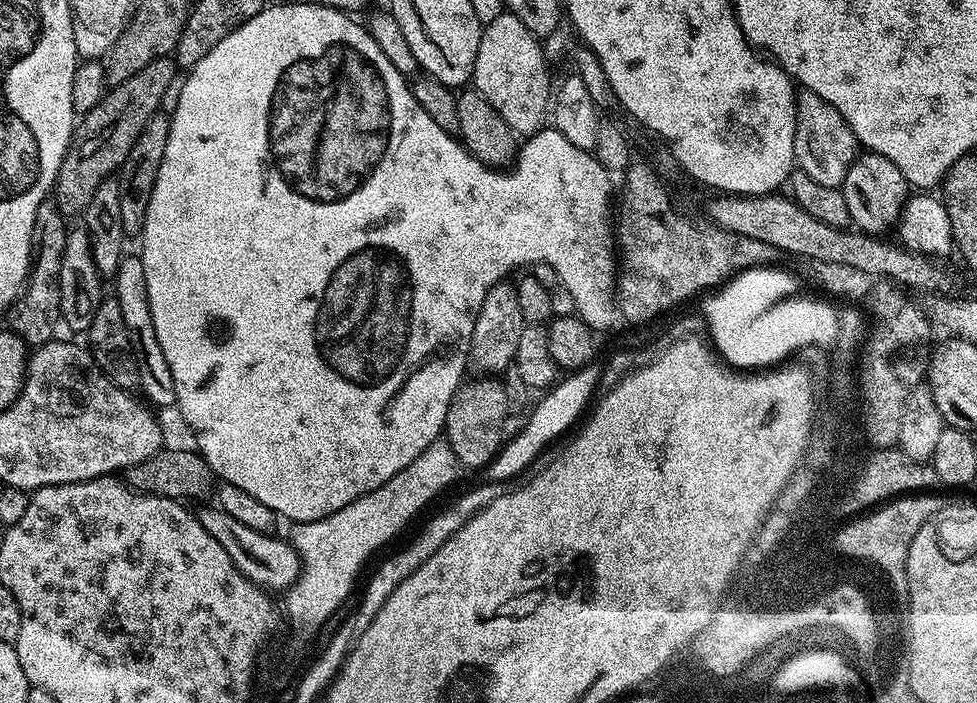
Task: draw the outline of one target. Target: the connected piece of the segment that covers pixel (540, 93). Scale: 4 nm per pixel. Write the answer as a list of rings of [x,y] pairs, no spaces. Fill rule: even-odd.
[[[505,10],[494,22],[483,25],[471,83],[506,118],[513,132],[531,134],[545,123],[554,92],[554,80],[552,84],[548,71],[550,65],[544,59],[541,41],[517,16]]]

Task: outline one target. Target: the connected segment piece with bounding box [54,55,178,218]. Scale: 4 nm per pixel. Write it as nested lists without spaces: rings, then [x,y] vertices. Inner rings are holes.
[[[171,55],[157,56],[133,77],[115,85],[90,111],[79,117],[74,128],[70,151],[64,155],[54,189],[54,204],[65,217],[83,213],[84,207],[94,198],[94,190],[104,180],[119,173],[126,162],[126,154],[138,142],[146,122],[161,111],[160,103],[178,73],[178,65]]]

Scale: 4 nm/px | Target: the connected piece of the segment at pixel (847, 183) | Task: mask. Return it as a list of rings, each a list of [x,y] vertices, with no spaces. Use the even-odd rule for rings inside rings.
[[[861,151],[856,161],[846,170],[846,178],[842,185],[849,218],[861,232],[869,234],[888,234],[897,227],[900,212],[904,202],[910,195],[910,185],[907,178],[886,158],[877,152]]]

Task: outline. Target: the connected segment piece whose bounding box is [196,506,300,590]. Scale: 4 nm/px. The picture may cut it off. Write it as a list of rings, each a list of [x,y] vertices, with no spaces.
[[[217,506],[199,509],[196,521],[200,523],[202,530],[206,530],[206,534],[210,534],[210,538],[214,538],[214,542],[218,542],[218,546],[222,546],[222,550],[226,550],[226,554],[230,554],[240,573],[253,580],[260,588],[287,590],[296,583],[300,574],[300,555],[287,539],[279,540],[275,534],[251,529]]]

